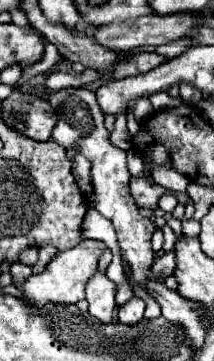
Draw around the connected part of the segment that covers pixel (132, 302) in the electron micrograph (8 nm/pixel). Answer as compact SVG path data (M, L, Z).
M131 297L125 305L121 305L117 309L117 319L121 323L135 325L143 317L143 313L145 313L145 303L141 299L137 299L137 297Z

